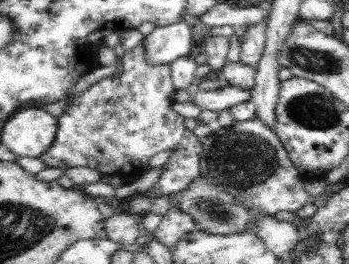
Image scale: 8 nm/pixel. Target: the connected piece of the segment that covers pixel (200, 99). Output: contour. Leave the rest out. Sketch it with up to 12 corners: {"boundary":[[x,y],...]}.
{"boundary":[[228,84],[214,91],[191,94],[202,110],[226,111],[248,101],[250,88]]}

